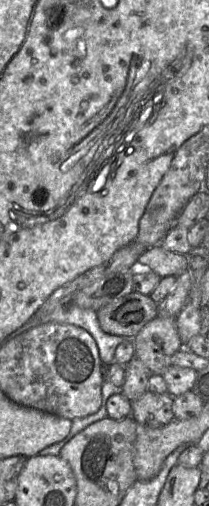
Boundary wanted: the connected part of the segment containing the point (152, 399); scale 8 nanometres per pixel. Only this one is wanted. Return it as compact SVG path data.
M146 391L132 402L131 417L137 424L150 428L161 428L174 419L172 411L174 397L169 393Z

